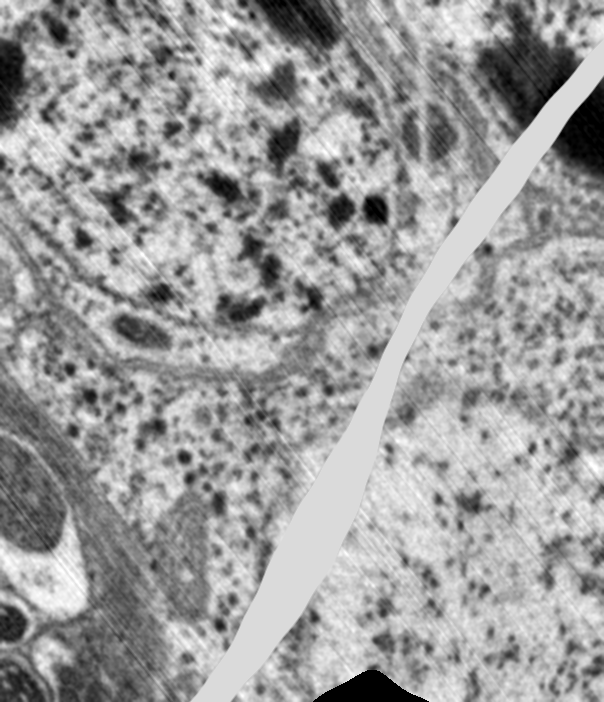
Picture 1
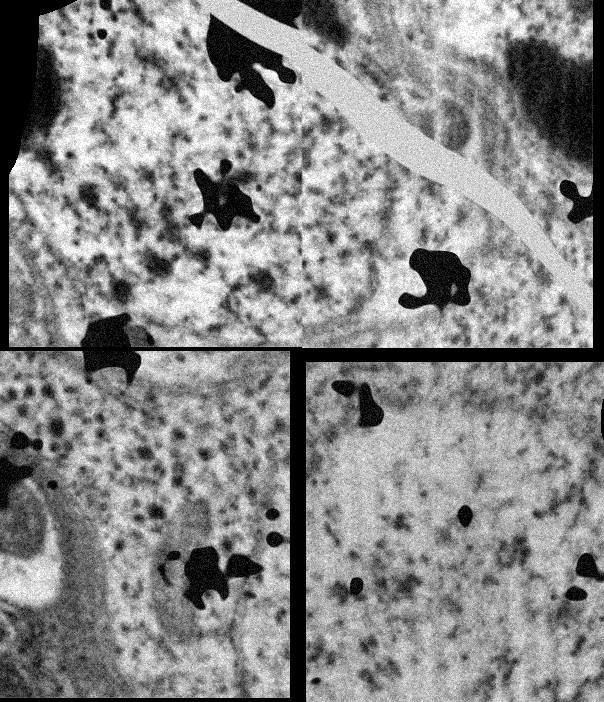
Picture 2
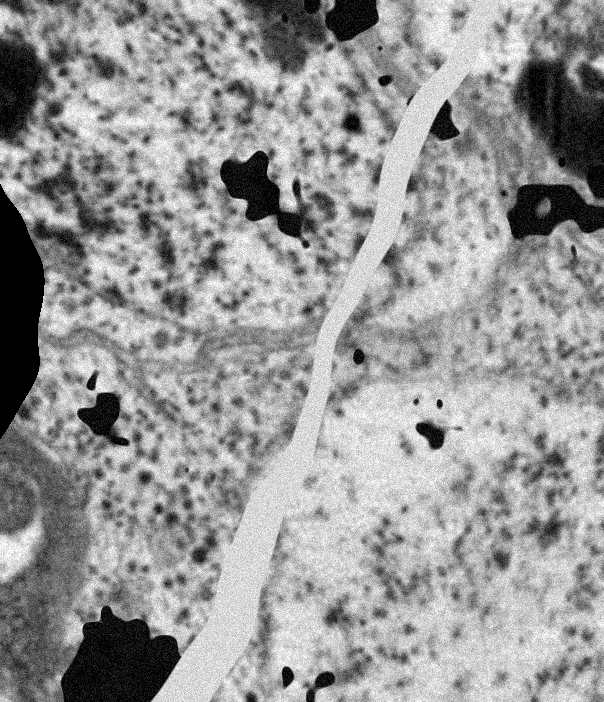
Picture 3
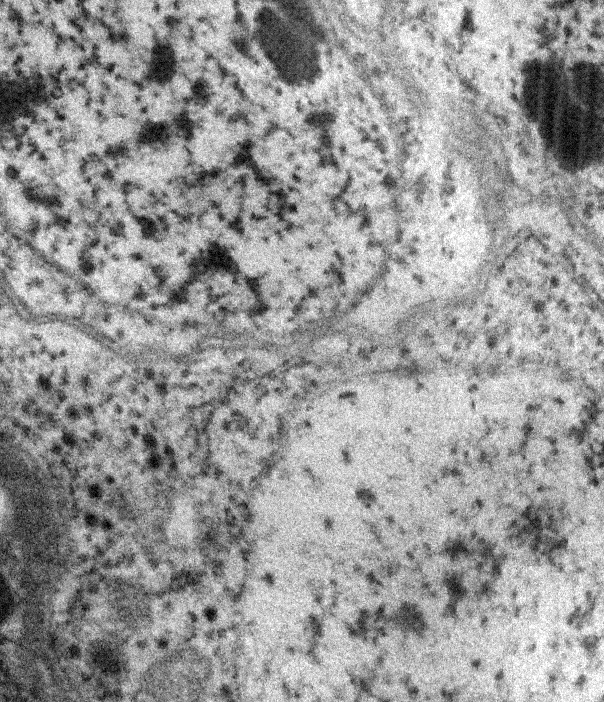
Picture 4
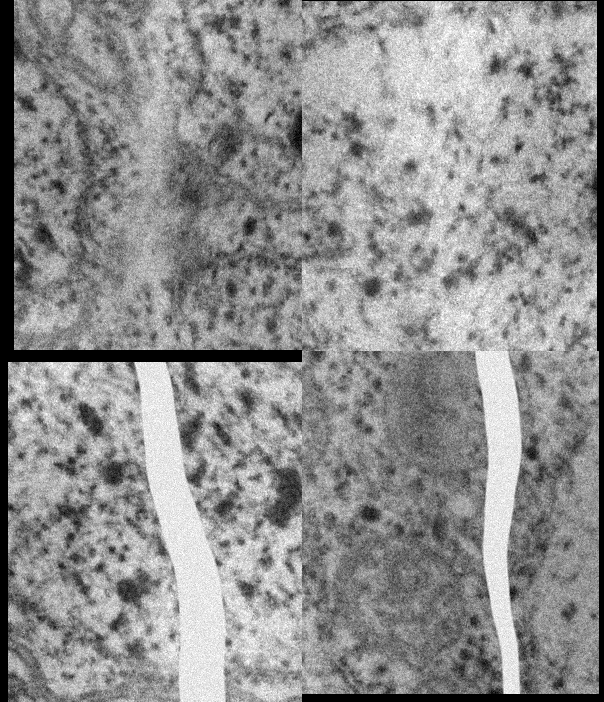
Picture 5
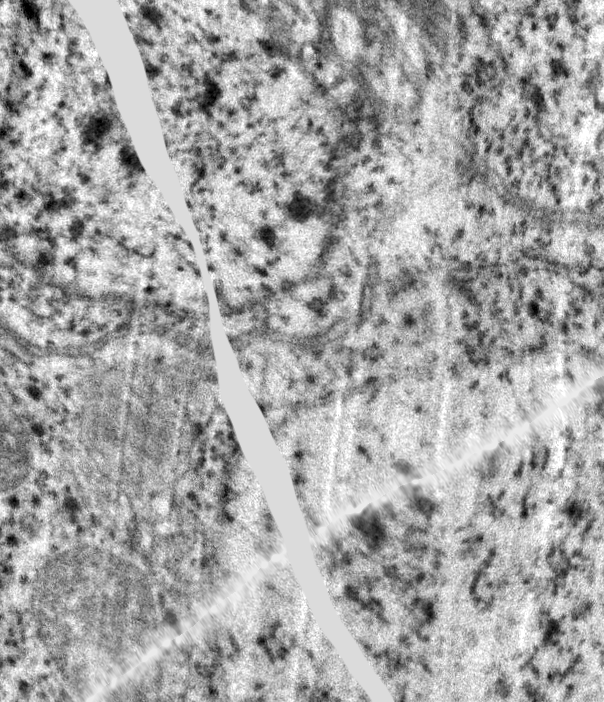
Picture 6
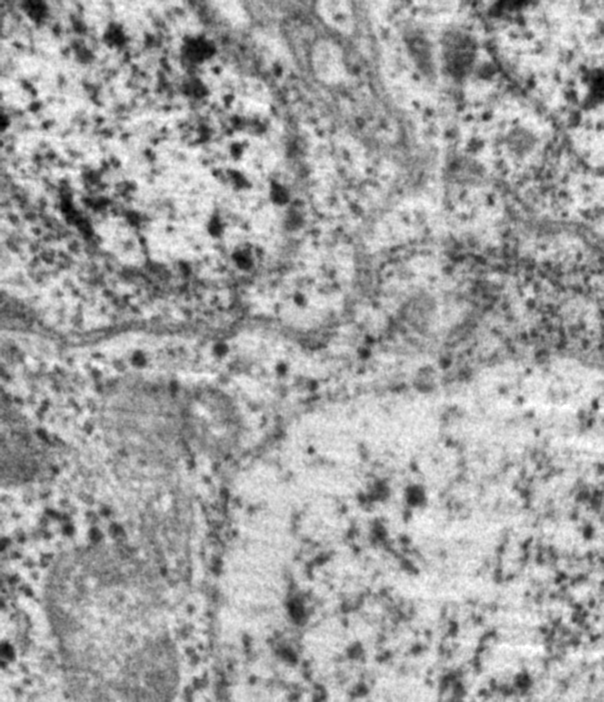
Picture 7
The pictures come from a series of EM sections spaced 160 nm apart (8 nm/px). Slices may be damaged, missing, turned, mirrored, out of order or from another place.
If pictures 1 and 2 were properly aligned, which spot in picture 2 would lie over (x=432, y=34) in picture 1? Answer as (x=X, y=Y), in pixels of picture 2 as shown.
(x=448, y=28)

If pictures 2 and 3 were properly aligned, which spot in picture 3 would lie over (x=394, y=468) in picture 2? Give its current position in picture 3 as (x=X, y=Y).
(x=408, y=446)

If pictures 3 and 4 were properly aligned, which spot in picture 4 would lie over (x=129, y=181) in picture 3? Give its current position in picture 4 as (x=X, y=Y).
(x=136, y=184)

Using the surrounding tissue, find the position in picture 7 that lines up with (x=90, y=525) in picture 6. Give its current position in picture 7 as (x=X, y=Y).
(x=105, y=517)

